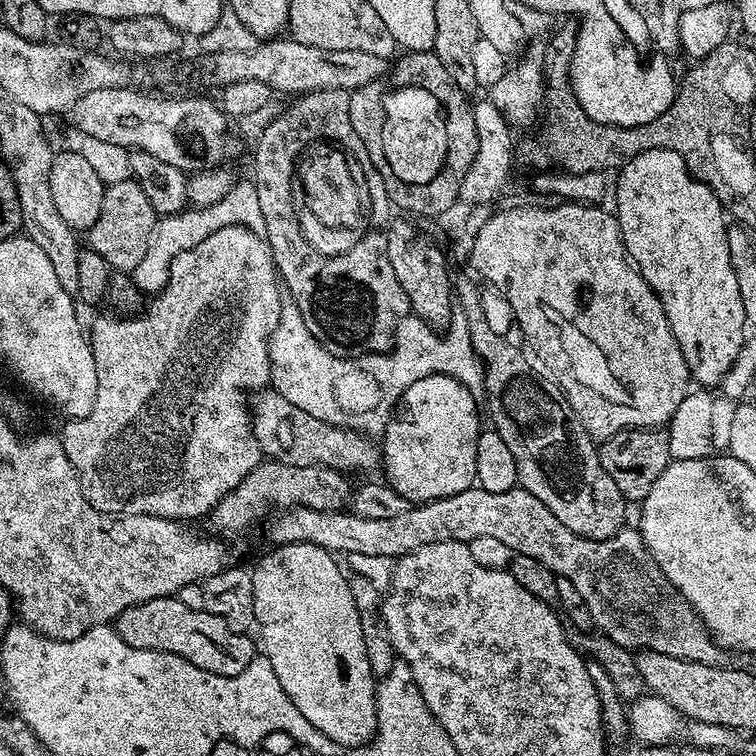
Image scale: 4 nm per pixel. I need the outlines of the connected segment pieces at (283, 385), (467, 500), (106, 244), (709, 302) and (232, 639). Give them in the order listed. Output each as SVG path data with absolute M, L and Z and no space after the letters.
M286 306L280 311L278 326L268 340L268 357L272 367L270 384L278 394L282 394L282 398L286 398L286 402L294 402L298 410L306 410L306 414L311 414L314 418L322 418L322 422L353 428L356 432L363 432L365 436L376 438L388 425L388 419L392 417L392 412L402 398L402 394L410 390L414 382L422 382L422 378L453 376L455 380L462 382L462 386L466 386L466 390L470 390L475 400L480 402L485 399L484 364L474 350L474 342L470 342L468 323L460 318L455 324L456 336L444 336L448 334L441 334L422 318L414 314L406 314L398 322L394 343L387 354L371 352L367 356L349 358L320 344L314 334L306 328L306 322L302 320L302 314L298 309L294 306Z
M473 486L450 498L425 500L394 518L366 518L351 510L327 512L285 508L267 521L269 545L313 544L333 554L370 554L399 558L434 542L498 538L515 555L536 558L557 576L574 582L590 606L593 625L618 646L670 654L686 662L725 663L725 649L712 638L702 618L668 581L654 562L646 542L635 527L625 526L609 540L587 540L566 530L534 494L519 486L506 494L490 494Z
M129 178L114 182L104 189L98 222L94 222L94 226L87 229L87 247L100 254L110 269L128 274L135 273L142 258L146 258L146 250L150 246L157 219L154 206L150 204L147 187L141 181L139 184L135 178Z
M650 150L646 154L638 154L633 160L628 161L619 169L620 177L614 180L614 196L616 192L616 208L614 215L620 233L624 249L628 251L628 258L635 264L640 272L640 277L656 291L656 297L662 302L666 310L666 318L670 322L670 330L674 330L674 338L682 350L682 358L686 358L689 377L696 380L701 389L715 389L726 378L726 372L730 366L734 366L734 358L738 358L738 350L742 350L742 324L744 322L744 310L742 308L742 293L738 290L738 278L734 278L734 266L730 266L730 246L726 236L726 226L724 225L724 210L720 200L710 190L710 186L703 184L688 173L688 167L683 158L674 154L674 150Z
M175 596L154 598L122 610L120 617L114 621L114 627L126 646L178 654L194 666L219 676L242 674L242 670L246 670L246 666L250 666L250 662L258 655L257 645L256 648L252 645L251 635L230 630L230 626L226 626L226 622L214 614L182 606Z

